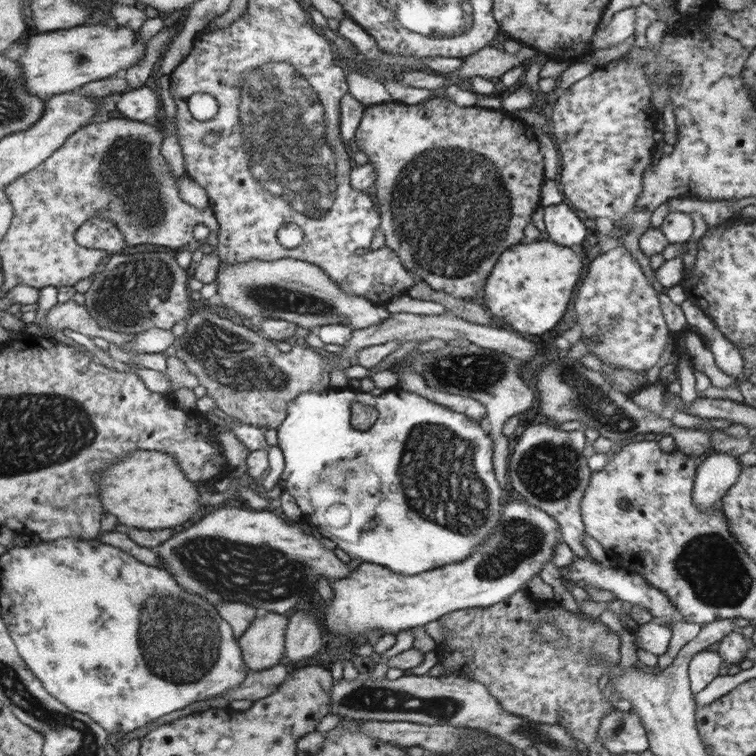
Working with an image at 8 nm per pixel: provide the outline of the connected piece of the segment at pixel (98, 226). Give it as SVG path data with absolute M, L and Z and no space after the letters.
M93 217L77 231L77 243L87 249L103 250L108 253L118 252L129 245L125 234L113 221L105 217Z

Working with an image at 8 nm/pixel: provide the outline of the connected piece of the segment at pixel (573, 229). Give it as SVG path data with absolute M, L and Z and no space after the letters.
M557 204L543 207L543 222L547 240L553 240L560 246L575 246L581 244L585 236L583 224L577 220L577 216L569 210L565 204Z

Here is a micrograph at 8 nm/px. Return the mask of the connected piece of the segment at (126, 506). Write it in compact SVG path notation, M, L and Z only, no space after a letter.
M149 450L129 452L127 457L103 470L99 487L105 508L129 528L174 528L201 510L199 501L205 492L188 479L179 462L169 454Z

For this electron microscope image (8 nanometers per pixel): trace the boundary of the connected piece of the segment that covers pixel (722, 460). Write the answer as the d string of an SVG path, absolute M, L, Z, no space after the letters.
M711 451L702 458L692 494L698 509L719 509L720 498L725 491L737 480L739 473L749 470L742 461L742 457L733 458L717 451Z

